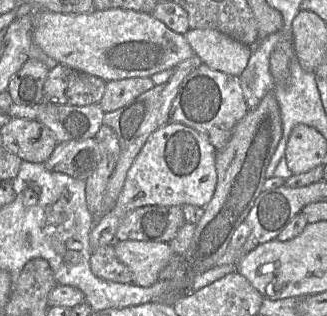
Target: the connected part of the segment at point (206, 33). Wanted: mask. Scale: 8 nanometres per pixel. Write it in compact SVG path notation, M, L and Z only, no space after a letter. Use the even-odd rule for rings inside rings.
M189 29L184 35L203 64L232 76L241 76L252 53L252 46L214 29Z

